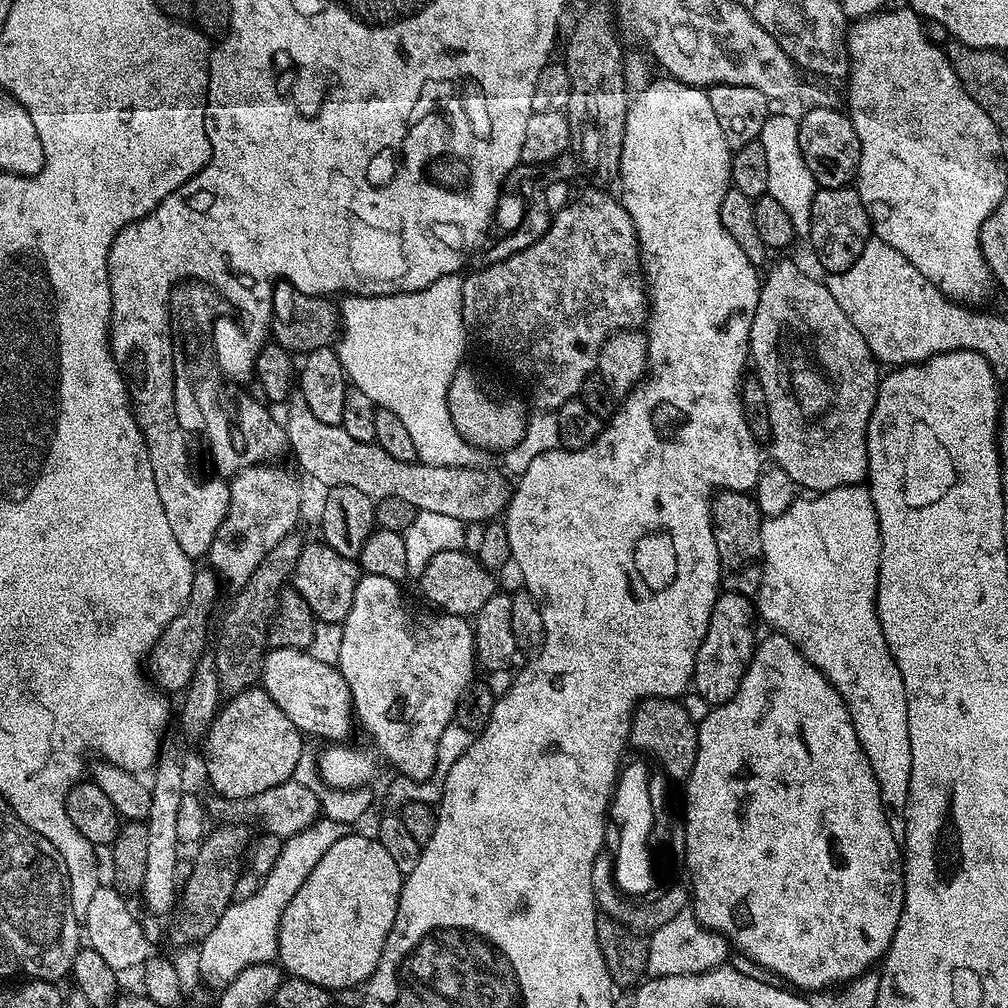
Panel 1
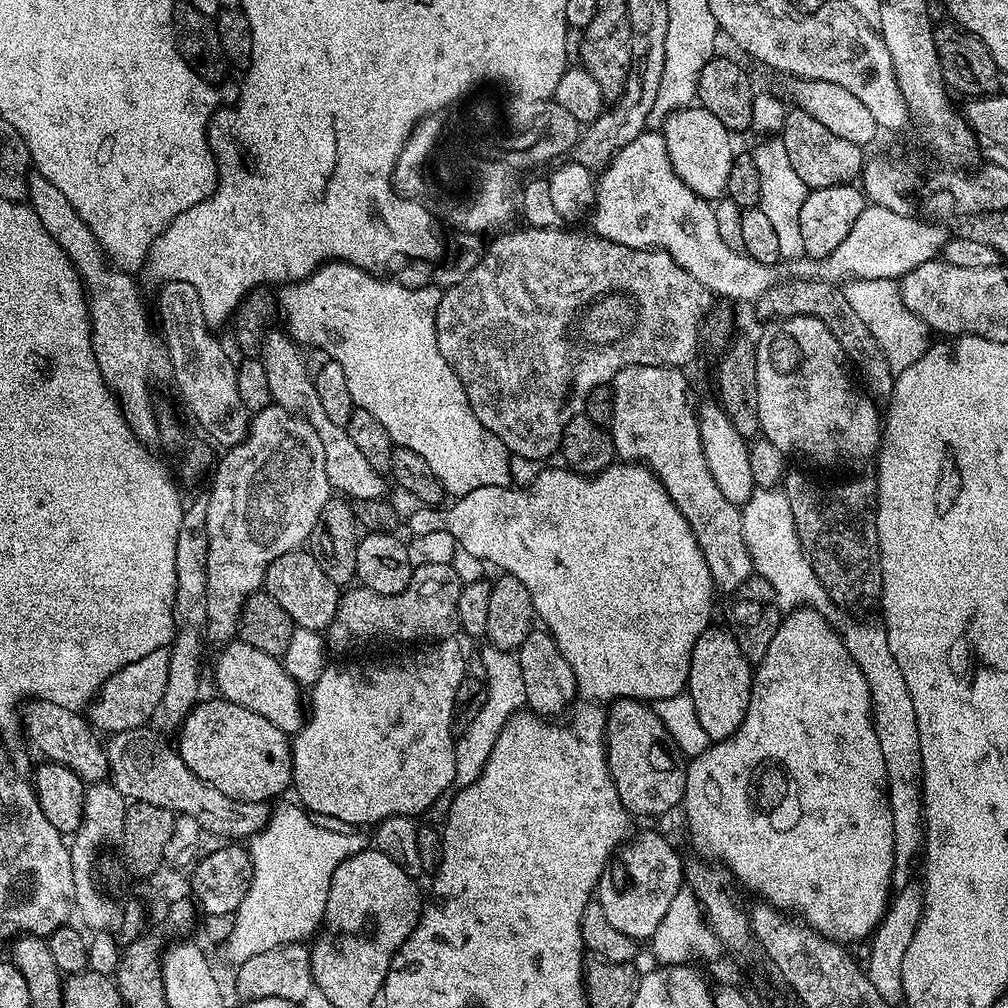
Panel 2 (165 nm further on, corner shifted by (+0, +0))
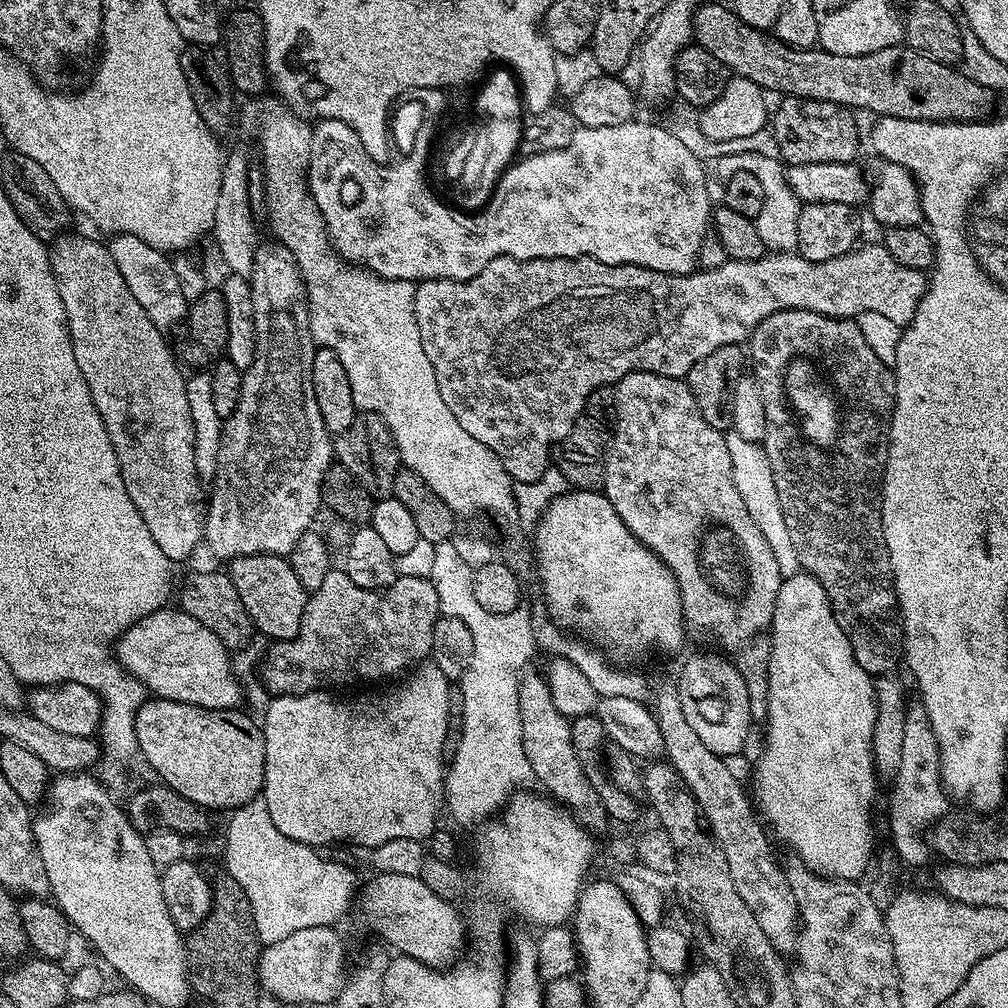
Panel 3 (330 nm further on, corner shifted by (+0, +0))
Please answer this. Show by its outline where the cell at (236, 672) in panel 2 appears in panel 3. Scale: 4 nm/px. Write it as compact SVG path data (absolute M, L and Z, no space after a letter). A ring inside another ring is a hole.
M179 606L159 608L154 614L128 628L115 641L114 655L129 676L140 681L147 691L149 688L159 699L193 704L199 708L236 708L239 705L242 684L234 671L230 649L220 641L218 634L214 634L214 630L206 630L202 622L198 622L197 618L191 617Z

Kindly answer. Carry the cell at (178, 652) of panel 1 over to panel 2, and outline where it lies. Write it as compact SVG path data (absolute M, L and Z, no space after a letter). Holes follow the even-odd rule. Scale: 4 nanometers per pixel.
M167 647L154 650L146 654L146 658L138 658L138 662L130 662L130 666L115 672L100 687L87 709L86 716L91 727L101 733L104 731L104 734L145 727L151 721L148 719L157 715L162 694L166 690L166 674L170 674Z

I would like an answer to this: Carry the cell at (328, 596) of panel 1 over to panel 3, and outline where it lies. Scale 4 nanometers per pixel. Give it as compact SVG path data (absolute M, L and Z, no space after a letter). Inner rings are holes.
M250 554L231 561L226 571L259 635L261 632L262 635L269 636L269 641L279 642L298 634L298 626L302 626L302 614L306 610L310 593L302 586L302 582L298 582L298 574L294 574L291 559L270 554Z

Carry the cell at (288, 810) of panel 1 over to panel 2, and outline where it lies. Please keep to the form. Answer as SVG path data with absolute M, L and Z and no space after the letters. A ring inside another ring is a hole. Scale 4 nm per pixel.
M153 728L122 730L107 737L110 783L128 802L150 802L150 806L162 806L177 816L189 816L198 822L203 833L234 842L252 838L268 824L272 808L267 801L242 802L215 790L204 779L198 778L186 762L182 762L179 751L172 749L171 752L166 748L165 742L160 740L161 733Z

